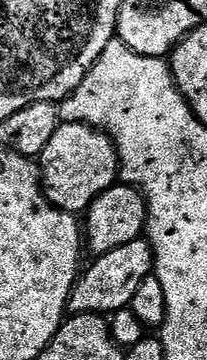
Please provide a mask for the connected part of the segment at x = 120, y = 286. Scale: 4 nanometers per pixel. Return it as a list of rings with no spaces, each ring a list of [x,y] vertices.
[[[139,240],[132,244],[120,244],[112,252],[99,254],[90,267],[79,273],[74,290],[70,293],[70,314],[101,314],[109,316],[118,310],[129,307],[136,287],[143,282],[154,269],[154,255],[150,252],[150,243]]]

